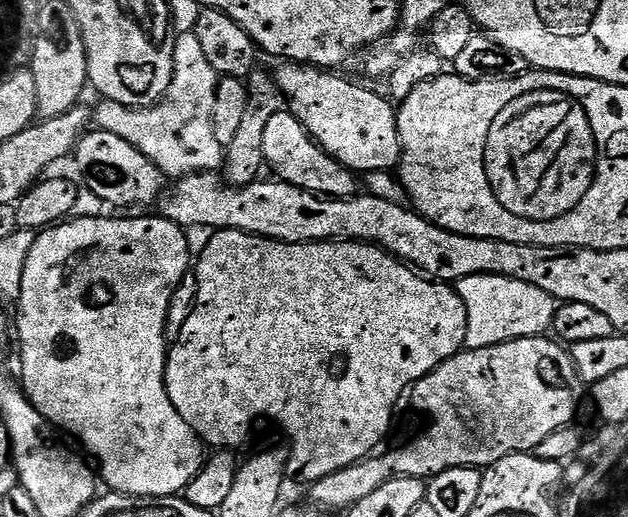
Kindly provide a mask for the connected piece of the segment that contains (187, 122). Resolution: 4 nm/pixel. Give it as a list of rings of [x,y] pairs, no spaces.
[[[194,33],[177,34],[173,42],[172,83],[157,104],[149,109],[132,109],[104,99],[94,110],[92,119],[97,128],[119,136],[152,159],[167,177],[181,179],[219,170],[225,160],[225,150],[212,128],[218,72],[208,62]]]

